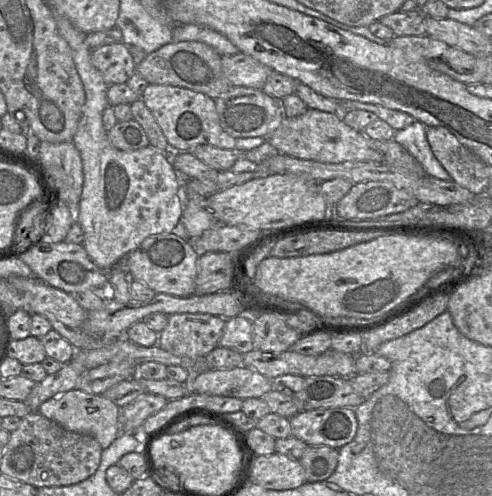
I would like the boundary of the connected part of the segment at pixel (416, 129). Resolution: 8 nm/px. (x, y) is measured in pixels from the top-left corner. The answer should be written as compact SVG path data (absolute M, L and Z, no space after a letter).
M415 121L396 131L393 140L406 149L423 167L426 175L442 181L451 180L450 175L434 156L426 137L426 126Z

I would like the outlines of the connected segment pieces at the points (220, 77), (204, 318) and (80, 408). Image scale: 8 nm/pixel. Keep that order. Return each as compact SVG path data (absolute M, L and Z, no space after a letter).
M198 41L170 42L146 55L136 72L149 84L187 88L217 99L233 87L222 70L222 56Z
M204 313L172 314L157 344L177 356L205 357L219 345L225 321L221 316Z
M78 388L43 402L38 412L65 430L94 437L106 449L121 433L121 408L103 395L88 394Z

